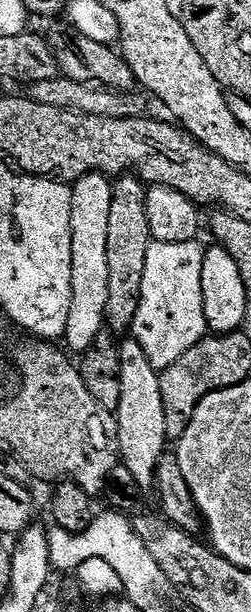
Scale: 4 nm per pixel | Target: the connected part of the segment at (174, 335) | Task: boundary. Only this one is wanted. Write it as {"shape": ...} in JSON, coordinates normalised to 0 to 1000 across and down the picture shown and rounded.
{"shape":[[[797,392],[745,397],[614,394],[586,410],[586,443],[570,443],[570,475],[522,551],[570,567],[618,605],[681,600],[697,587],[745,580],[745,574],[821,549],[801,454],[817,407],[801,399]]]}

